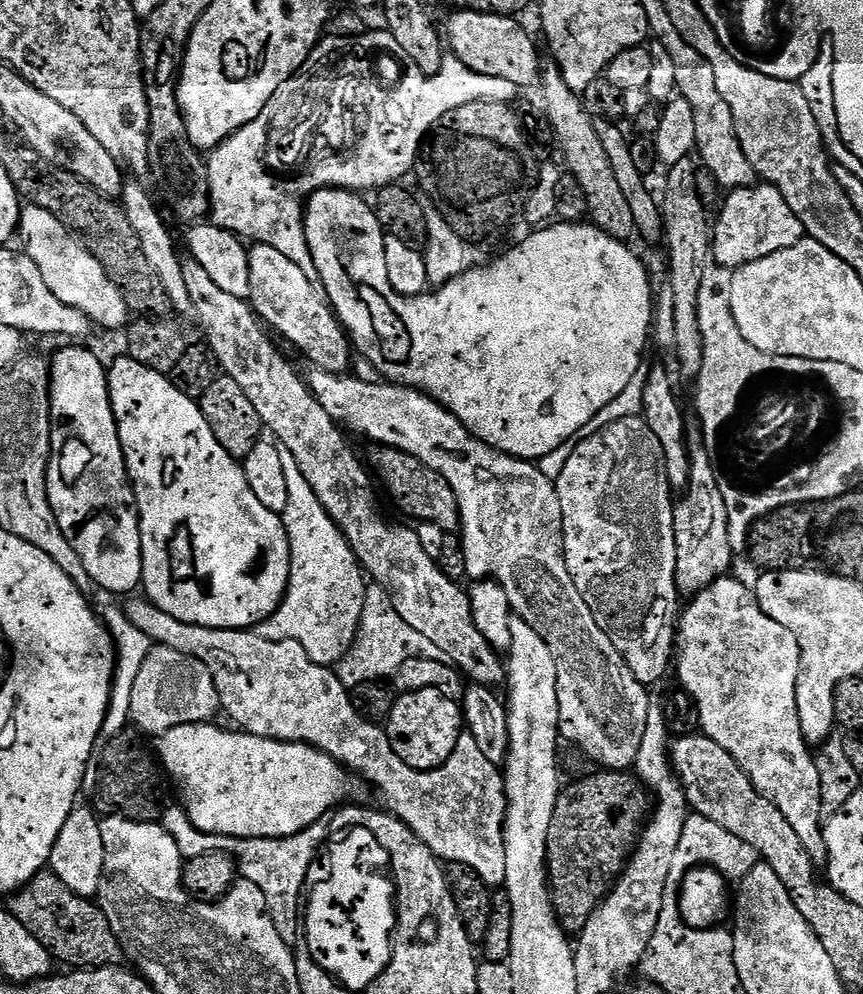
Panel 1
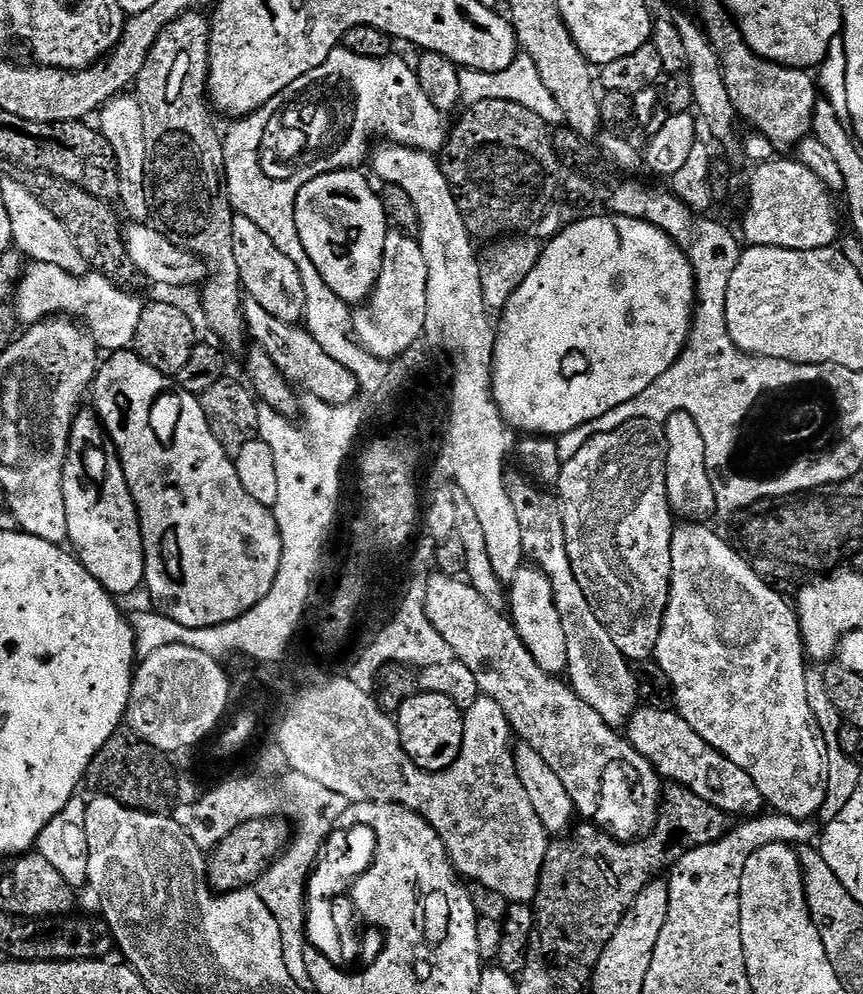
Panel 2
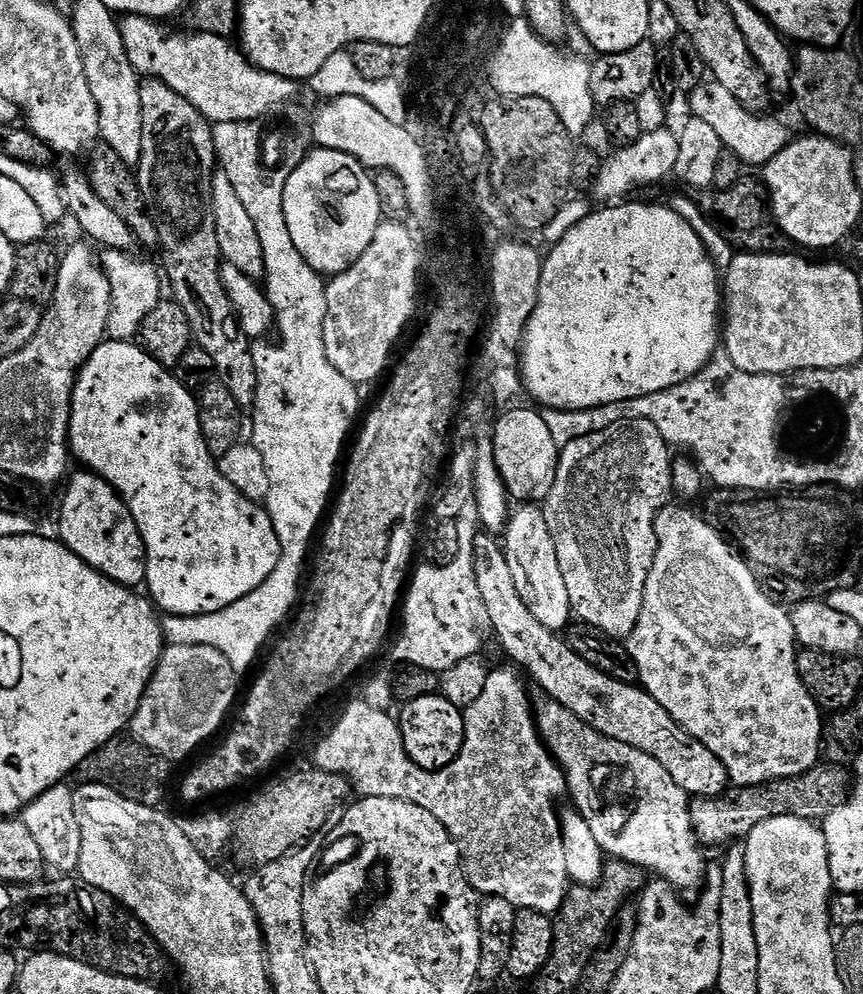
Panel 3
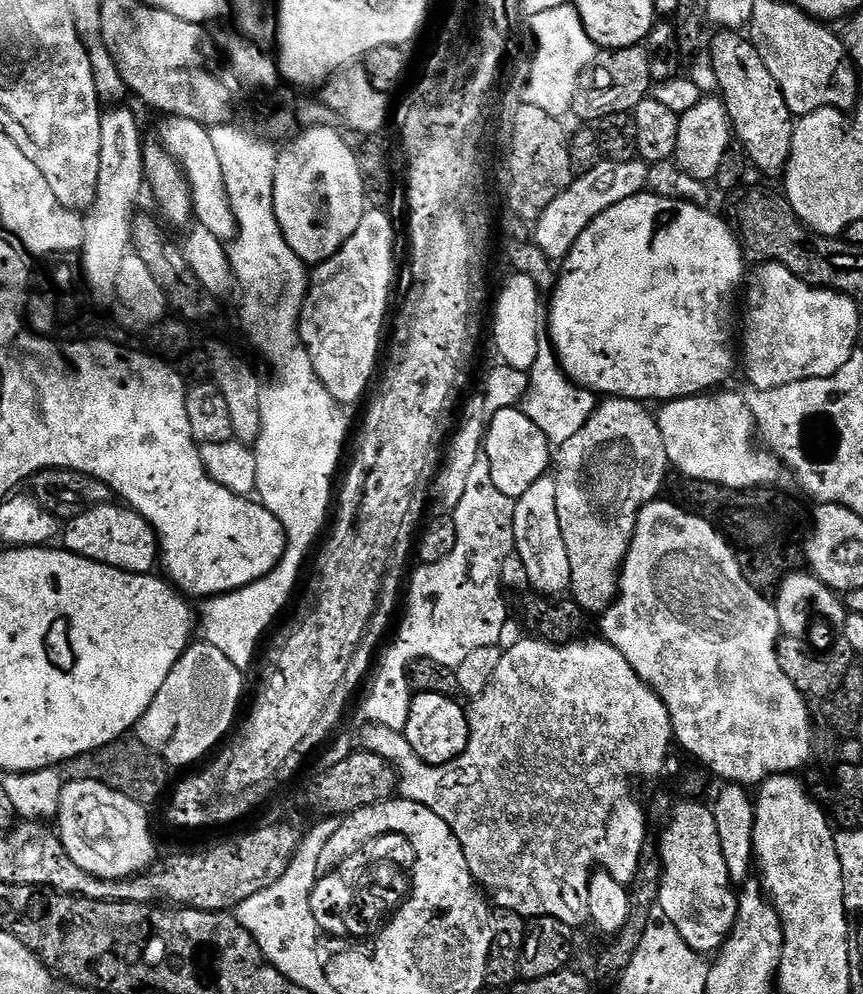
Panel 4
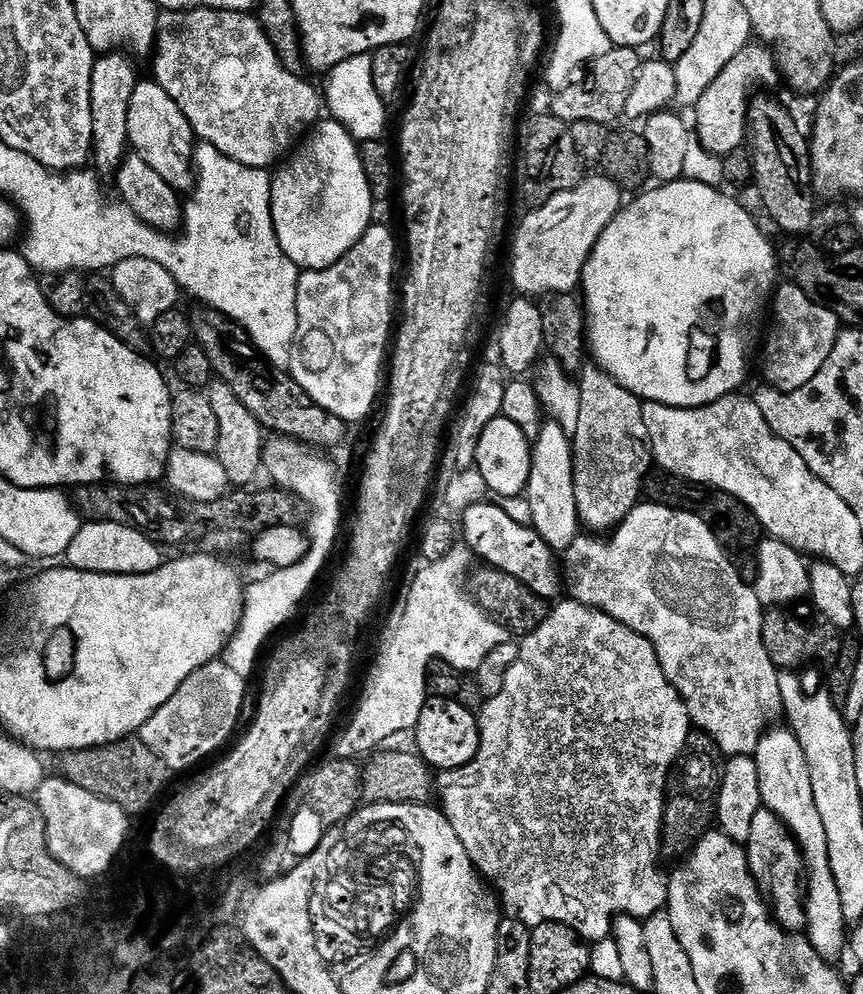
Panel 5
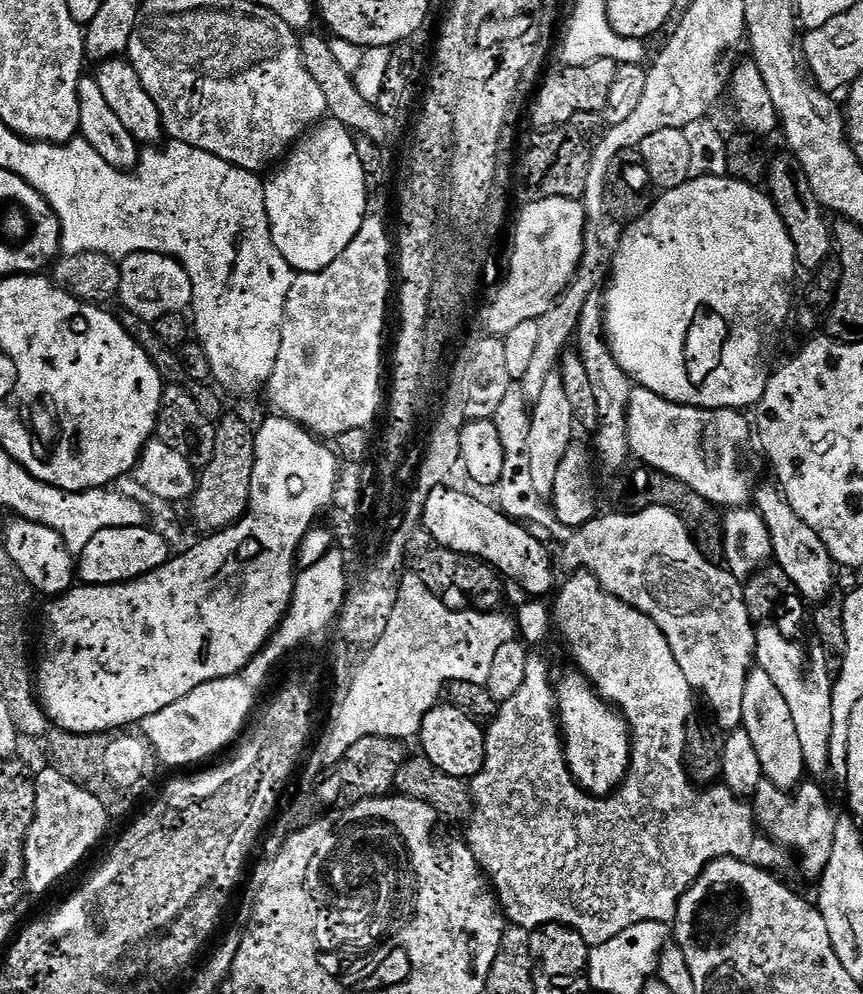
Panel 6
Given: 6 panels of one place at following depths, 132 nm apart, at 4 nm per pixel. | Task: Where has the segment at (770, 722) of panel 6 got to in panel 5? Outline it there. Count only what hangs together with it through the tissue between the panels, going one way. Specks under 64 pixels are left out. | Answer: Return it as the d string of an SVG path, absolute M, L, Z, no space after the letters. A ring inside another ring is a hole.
M773 726L758 742L755 757L758 766L760 799L796 837L804 853L806 869L806 911L808 941L818 950L823 960L835 961L835 956L846 948L846 921L842 914L842 900L834 874L830 870L830 854L826 842L826 826L822 826L822 814L818 814L818 802L814 802L814 785L810 783L810 766L806 754L798 742L796 733L784 726Z

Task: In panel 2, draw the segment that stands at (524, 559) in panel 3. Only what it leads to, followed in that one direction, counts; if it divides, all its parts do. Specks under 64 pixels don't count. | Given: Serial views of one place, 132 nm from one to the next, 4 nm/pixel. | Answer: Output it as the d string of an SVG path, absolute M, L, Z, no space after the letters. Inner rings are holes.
M521 566L510 585L506 600L510 608L512 604L512 612L510 611L512 625L516 627L520 641L527 646L528 653L534 658L534 662L549 676L559 677L568 666L566 630L562 630L562 618L558 618L550 582L539 568Z

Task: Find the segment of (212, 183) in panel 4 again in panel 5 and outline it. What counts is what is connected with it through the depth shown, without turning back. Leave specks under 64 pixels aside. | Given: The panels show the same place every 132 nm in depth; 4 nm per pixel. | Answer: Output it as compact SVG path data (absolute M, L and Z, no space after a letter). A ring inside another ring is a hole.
M141 79L137 83L134 94L130 98L130 114L128 115L128 142L131 151L142 158L153 170L166 178L170 186L181 194L191 193L194 187L194 164L190 152L184 149L184 136L193 135L190 122L182 110L178 110L178 102L162 90L155 79Z

